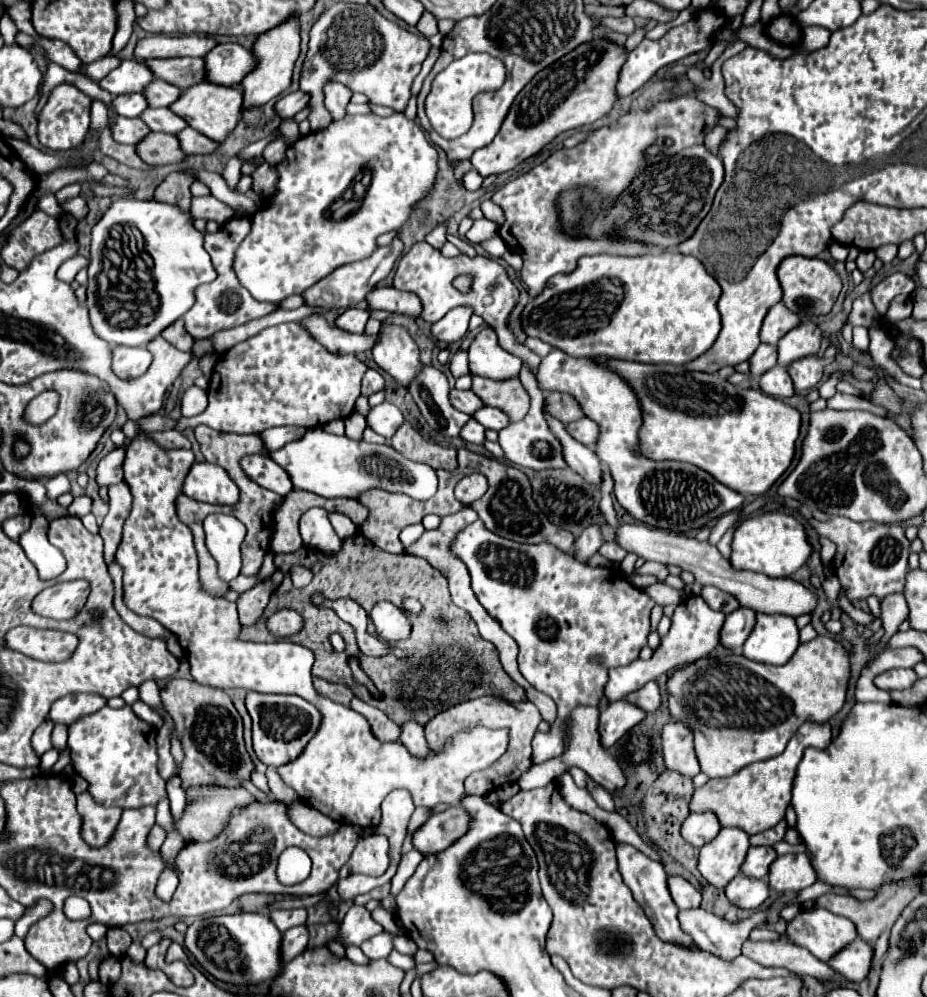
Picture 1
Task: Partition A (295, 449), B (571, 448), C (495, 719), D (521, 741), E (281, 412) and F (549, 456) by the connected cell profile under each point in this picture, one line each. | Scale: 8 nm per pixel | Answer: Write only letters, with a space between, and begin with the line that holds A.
A
B
C D
E
F

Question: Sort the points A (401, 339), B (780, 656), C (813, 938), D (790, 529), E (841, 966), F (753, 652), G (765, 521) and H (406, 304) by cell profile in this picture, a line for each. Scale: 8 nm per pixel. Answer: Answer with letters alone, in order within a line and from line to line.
A
B F
C
D G
E
H

